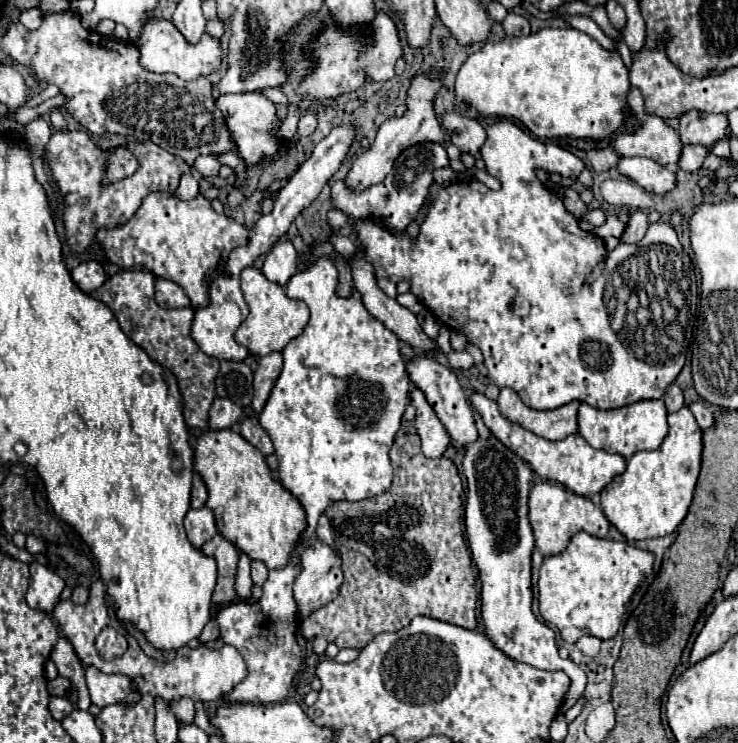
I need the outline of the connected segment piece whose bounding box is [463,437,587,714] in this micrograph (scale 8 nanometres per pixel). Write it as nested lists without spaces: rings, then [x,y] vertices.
[[[491,437],[477,439],[465,449],[463,473],[469,487],[465,505],[465,533],[481,579],[481,621],[485,635],[513,661],[527,663],[537,669],[565,671],[571,677],[571,685],[560,709],[564,714],[583,695],[587,677],[585,671],[571,659],[559,657],[555,631],[545,623],[539,623],[531,611],[531,553],[535,539],[527,519],[527,497],[533,471],[519,455],[507,449],[499,439]]]

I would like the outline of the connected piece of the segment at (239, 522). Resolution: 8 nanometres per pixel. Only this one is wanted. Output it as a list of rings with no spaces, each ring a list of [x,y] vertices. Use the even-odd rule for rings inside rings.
[[[205,429],[195,445],[195,471],[207,487],[207,507],[215,513],[217,531],[251,559],[261,559],[269,569],[285,567],[289,551],[305,527],[301,503],[277,483],[265,457],[233,429]]]

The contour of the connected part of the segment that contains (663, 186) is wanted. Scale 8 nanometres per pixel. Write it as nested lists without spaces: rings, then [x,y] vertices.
[[[619,157],[617,173],[629,177],[649,193],[667,193],[675,187],[675,173],[647,157]]]

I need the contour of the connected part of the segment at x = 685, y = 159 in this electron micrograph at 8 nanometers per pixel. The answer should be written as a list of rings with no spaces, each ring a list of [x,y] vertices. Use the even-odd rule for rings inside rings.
[[[685,145],[683,153],[681,153],[681,159],[679,159],[679,167],[683,171],[697,171],[703,165],[709,151],[711,149],[705,147],[705,145]]]

